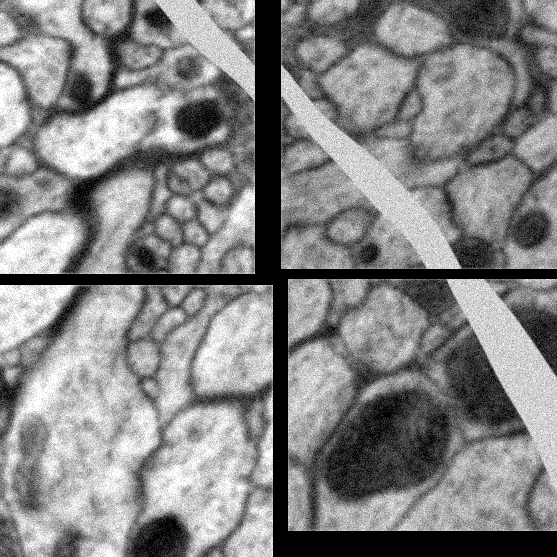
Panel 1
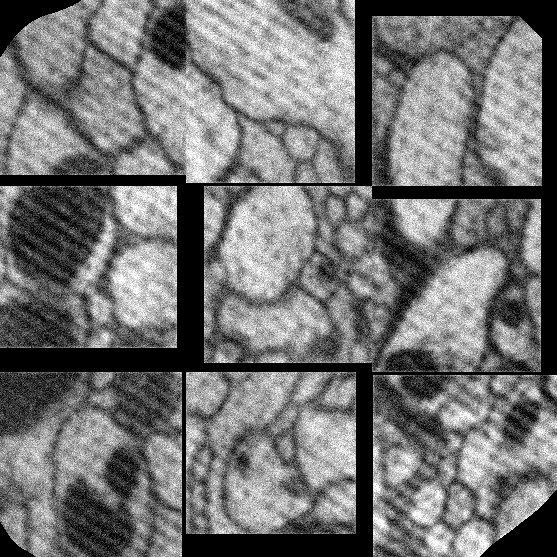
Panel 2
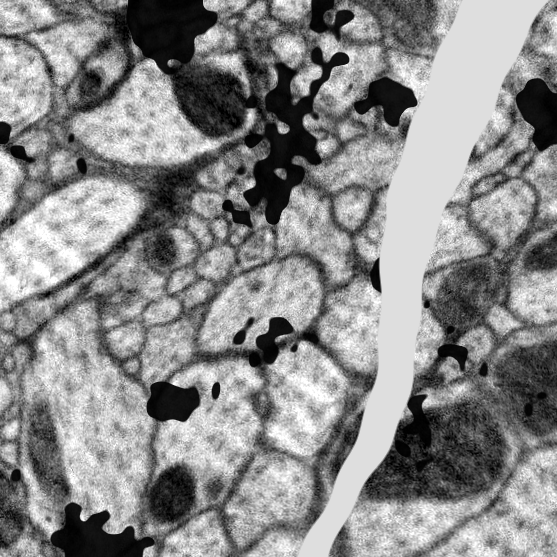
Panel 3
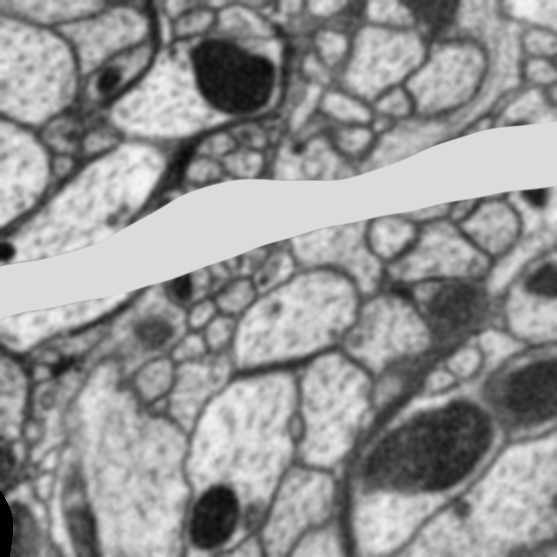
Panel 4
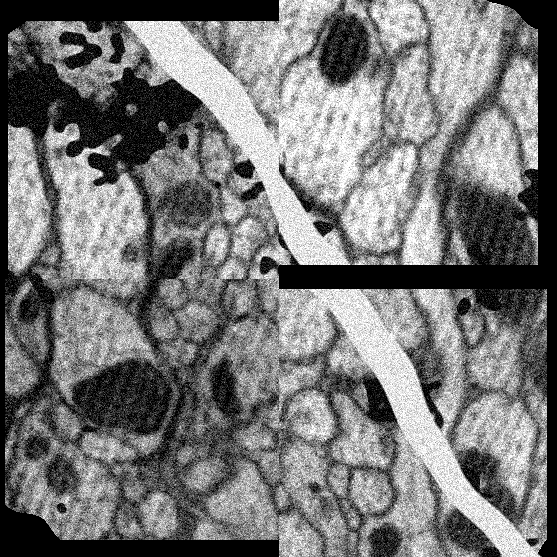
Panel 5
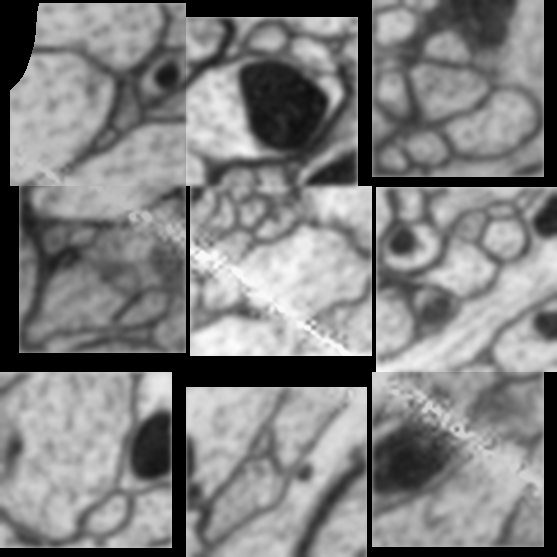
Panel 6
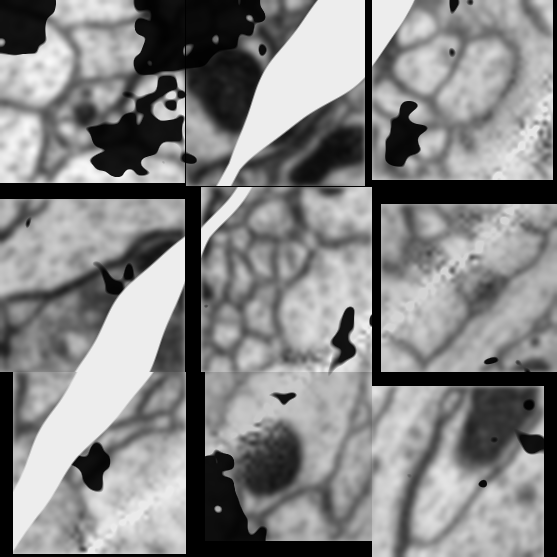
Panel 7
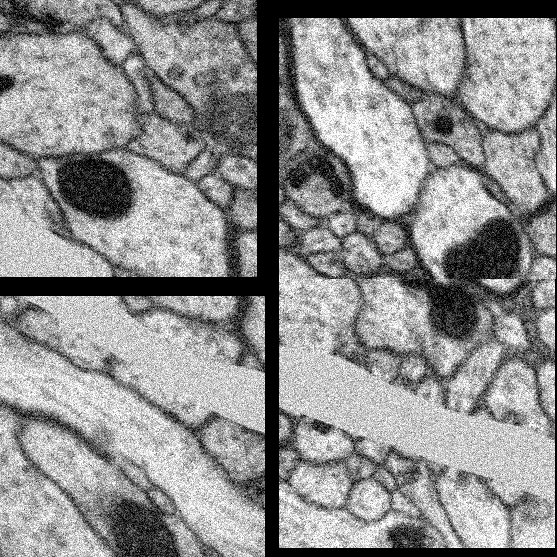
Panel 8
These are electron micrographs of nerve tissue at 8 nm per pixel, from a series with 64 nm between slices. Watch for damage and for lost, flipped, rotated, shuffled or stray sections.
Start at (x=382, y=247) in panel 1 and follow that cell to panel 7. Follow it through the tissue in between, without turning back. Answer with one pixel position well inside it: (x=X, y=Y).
(x=512, y=247)

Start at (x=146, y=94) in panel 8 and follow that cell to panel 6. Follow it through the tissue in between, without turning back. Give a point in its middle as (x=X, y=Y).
(x=61, y=344)

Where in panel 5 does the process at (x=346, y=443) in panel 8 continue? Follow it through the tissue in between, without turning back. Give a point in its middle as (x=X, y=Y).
(x=311, y=417)

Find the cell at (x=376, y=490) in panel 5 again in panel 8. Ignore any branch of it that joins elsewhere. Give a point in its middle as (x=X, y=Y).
(x=367, y=499)

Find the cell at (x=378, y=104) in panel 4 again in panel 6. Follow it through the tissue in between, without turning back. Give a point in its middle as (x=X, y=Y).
(x=426, y=148)

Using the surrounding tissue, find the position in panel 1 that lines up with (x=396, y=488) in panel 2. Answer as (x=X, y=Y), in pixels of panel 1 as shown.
(x=348, y=36)

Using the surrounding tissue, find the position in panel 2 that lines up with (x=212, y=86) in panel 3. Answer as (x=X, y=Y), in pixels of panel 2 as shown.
(x=432, y=385)

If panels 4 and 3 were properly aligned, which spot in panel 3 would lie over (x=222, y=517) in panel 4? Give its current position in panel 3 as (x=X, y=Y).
(x=186, y=484)

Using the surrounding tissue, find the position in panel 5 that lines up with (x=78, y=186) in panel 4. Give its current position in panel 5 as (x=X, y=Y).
(x=72, y=250)

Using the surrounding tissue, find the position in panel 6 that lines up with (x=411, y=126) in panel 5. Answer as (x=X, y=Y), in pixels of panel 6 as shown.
(x=259, y=488)

